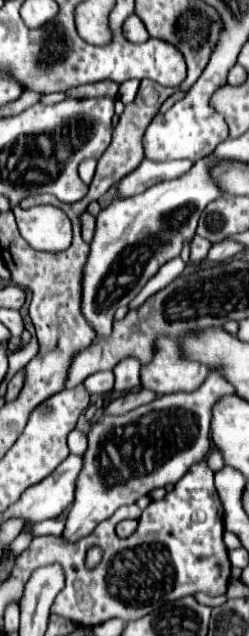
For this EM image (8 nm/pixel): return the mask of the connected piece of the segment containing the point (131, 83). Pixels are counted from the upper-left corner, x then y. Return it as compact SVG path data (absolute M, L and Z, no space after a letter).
M126 80L120 84L120 92L118 92L118 98L128 104L132 102L132 98L136 98L138 94L138 86L140 86L140 80Z

